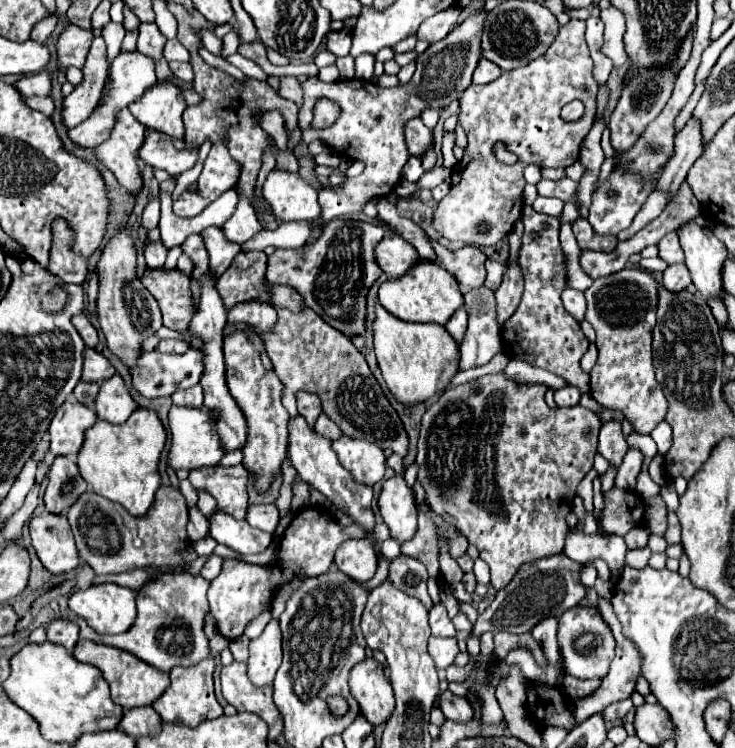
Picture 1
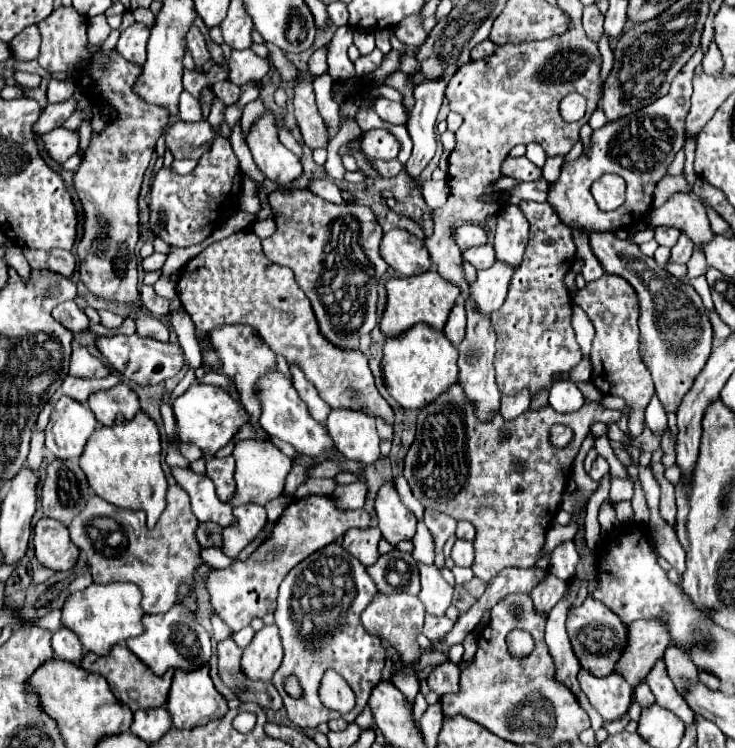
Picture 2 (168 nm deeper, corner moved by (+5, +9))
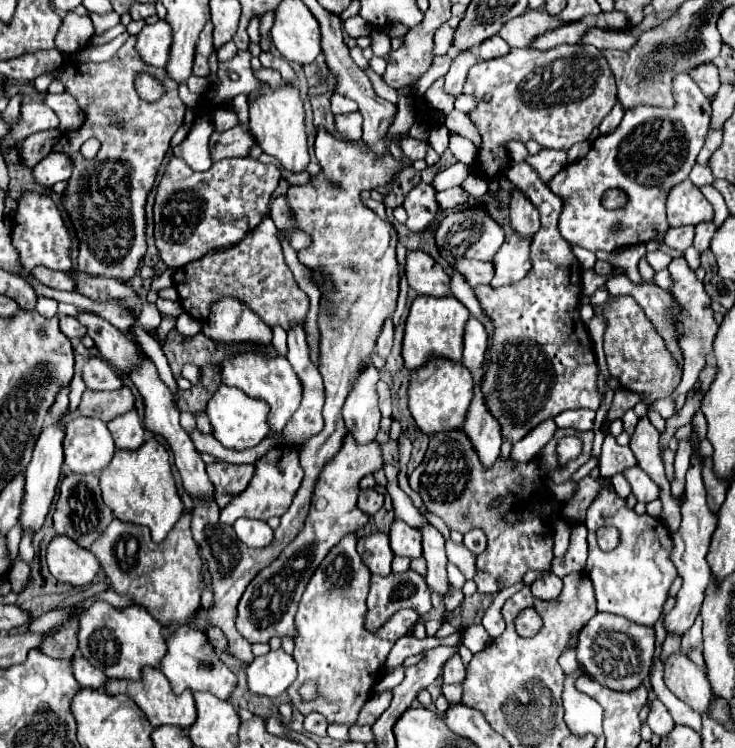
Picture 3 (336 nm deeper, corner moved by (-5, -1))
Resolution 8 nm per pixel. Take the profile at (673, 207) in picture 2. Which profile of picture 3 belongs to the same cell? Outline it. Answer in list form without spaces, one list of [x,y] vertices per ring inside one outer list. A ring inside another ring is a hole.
[[[688,179],[678,183],[668,193],[666,203],[666,215],[670,227],[682,227],[682,225],[700,225],[714,219],[714,209],[706,201],[706,197],[700,193],[698,187],[694,187]]]

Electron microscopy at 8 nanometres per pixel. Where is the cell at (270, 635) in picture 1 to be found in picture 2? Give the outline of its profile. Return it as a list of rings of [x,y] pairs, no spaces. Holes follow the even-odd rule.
[[[276,625],[260,629],[242,655],[242,673],[254,681],[270,681],[284,657]]]

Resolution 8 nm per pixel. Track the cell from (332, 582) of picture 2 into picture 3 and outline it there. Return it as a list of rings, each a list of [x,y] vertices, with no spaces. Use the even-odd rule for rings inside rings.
[[[346,535],[346,539],[342,539],[342,543],[338,543],[338,547],[334,547],[334,551],[330,551],[330,555],[326,555],[326,559],[322,561],[322,567],[318,567],[318,571],[312,575],[312,579],[298,603],[298,613],[294,619],[296,621],[296,637],[294,637],[294,653],[292,653],[298,663],[298,677],[288,687],[286,693],[290,697],[292,707],[296,707],[302,715],[308,715],[310,711],[318,711],[326,717],[328,725],[338,723],[338,725],[350,727],[356,723],[362,705],[372,697],[376,683],[384,675],[384,663],[386,663],[390,649],[418,621],[418,613],[414,609],[400,609],[380,629],[376,629],[376,631],[366,629],[366,613],[368,613],[366,597],[370,591],[370,575],[372,575],[370,569],[362,563],[360,555],[356,553],[356,535]],[[306,679],[314,679],[320,685],[320,699],[312,701],[312,703],[302,703],[300,695],[298,695],[298,687]]]

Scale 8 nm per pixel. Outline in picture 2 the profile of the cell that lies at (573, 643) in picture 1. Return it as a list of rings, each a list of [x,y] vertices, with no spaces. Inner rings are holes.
[[[588,597],[582,607],[572,609],[568,613],[566,629],[568,629],[570,643],[574,647],[574,653],[580,659],[580,665],[584,669],[588,669],[594,677],[606,677],[614,673],[616,663],[624,653],[624,645],[628,643],[626,623],[620,621],[616,613],[612,613],[604,603]]]

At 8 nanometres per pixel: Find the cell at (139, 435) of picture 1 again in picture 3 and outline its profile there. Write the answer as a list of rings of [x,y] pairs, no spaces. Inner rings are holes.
[[[150,437],[142,447],[134,451],[116,449],[112,461],[100,473],[100,489],[104,503],[112,509],[116,519],[150,527],[152,539],[156,543],[168,535],[184,511],[168,463],[168,451],[156,437]]]

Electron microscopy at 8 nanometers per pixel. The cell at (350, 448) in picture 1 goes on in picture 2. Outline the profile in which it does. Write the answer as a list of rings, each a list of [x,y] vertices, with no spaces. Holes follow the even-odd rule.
[[[332,409],[326,427],[336,449],[344,457],[362,461],[364,465],[370,465],[380,457],[380,437],[372,417],[366,413],[356,409]]]

